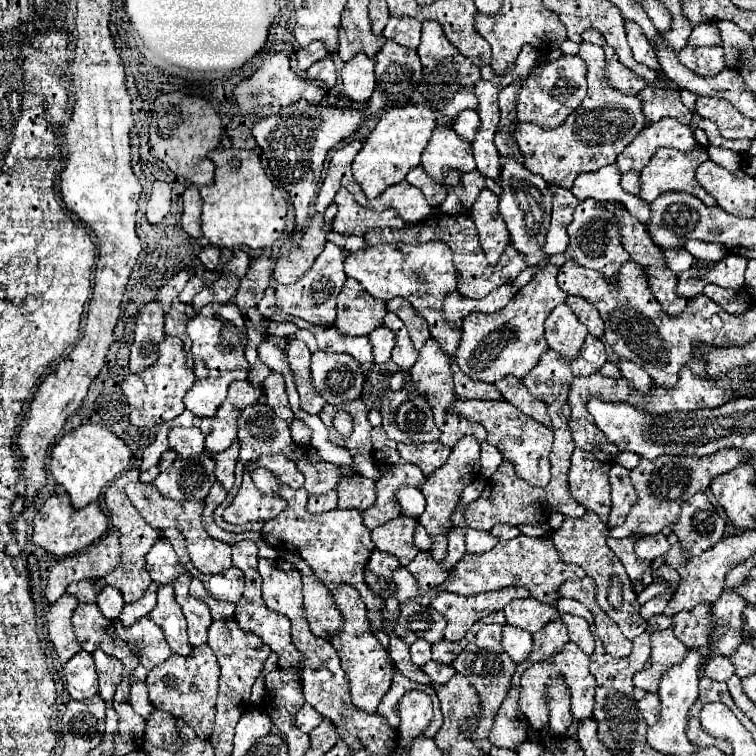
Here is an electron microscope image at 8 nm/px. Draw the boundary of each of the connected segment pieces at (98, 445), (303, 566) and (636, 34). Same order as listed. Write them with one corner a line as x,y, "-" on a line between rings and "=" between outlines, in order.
86,424
86,426
80,426
76,430
68,432
66,436
62,436
60,442
52,448
50,456
52,456
50,470
56,478
56,482
66,488
66,492
70,494
70,500
76,508
84,508
90,502
96,502
98,496
102,494
102,490
120,472
126,470
126,466
132,458
132,452
124,444
124,440
114,436
108,428
104,428
100,424
=
284,552
284,560
294,564
302,574
304,584
304,616
310,624
310,630
314,636
320,638
332,638
340,628
344,628
344,618
340,616
340,610
336,608
330,590
316,578
312,568
302,560
300,554
=
626,22
626,34
628,34
628,44
632,48
634,60
640,62
640,64
646,64
652,70
658,70
660,68
658,56
656,56
654,48
650,46
648,38
644,36
644,32
640,32
640,26
632,24
632,22

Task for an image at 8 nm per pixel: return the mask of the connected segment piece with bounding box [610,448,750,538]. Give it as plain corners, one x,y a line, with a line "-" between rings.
720,450
710,456
660,456
656,460
642,460
638,468
630,472
632,486
638,492
638,502
632,506
626,522
622,526
616,526
610,530
612,538
626,538
632,534
656,534
664,528
672,526
674,520
680,516
680,506
688,496
694,496
696,492
704,492
710,482
736,468
736,464
748,462
748,452
732,450

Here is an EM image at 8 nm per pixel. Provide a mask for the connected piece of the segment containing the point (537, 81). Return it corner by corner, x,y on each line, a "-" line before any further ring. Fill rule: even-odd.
560,56
558,60
552,60
536,68
536,72
532,72
526,78
518,96
518,118
522,122
532,122
550,130
560,126
580,106
584,96
586,96
584,60
580,56

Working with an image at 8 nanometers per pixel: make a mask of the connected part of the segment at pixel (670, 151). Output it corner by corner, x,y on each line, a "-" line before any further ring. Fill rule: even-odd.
696,146
690,152
680,152
674,148
658,148
656,154
652,156
652,160
648,162
648,166
640,172
640,194
638,194
638,198
642,198
646,204
652,204
652,200
658,198
662,192
676,190
676,192
688,192
692,196
698,196
706,206
714,206
716,200
696,182
696,176
694,176
696,168
704,160
708,160
708,154
702,146

